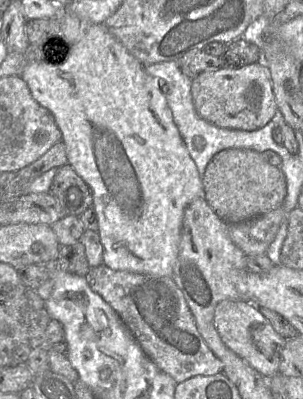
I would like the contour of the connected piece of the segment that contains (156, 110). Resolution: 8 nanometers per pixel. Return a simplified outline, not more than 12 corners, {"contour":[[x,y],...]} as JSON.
{"contour":[[103,24],[20,77],[89,185],[103,264],[171,277],[202,176]]}

